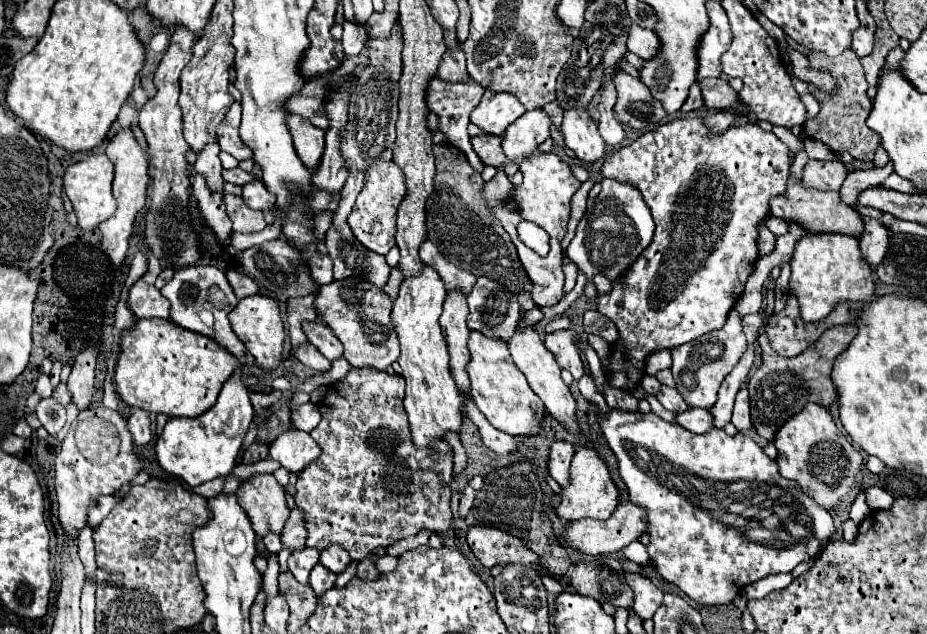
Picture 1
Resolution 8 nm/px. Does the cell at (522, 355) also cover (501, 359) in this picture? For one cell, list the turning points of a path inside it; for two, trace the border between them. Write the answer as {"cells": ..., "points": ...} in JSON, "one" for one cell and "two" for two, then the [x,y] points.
{"cells":"two","points":[[507,343],[507,348],[511,353],[513,362],[525,375],[531,390],[543,401],[547,414]]}

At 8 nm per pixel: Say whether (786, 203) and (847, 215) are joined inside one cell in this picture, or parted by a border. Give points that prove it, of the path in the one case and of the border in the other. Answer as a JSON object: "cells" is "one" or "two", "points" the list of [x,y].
{"cells":"one","points":[[817,206]]}

